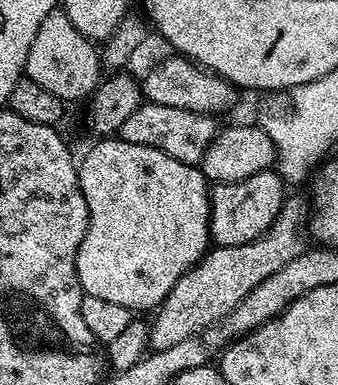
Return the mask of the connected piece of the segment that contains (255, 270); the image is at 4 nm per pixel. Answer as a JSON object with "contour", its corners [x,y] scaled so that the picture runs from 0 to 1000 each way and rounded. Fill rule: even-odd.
{"contour":[[[867,506],[846,509],[843,535],[825,548],[805,590],[766,621],[743,631],[719,631],[707,642],[660,642],[657,636],[621,644],[595,670],[586,688],[556,699],[506,745],[462,805],[464,826],[441,844],[441,894],[453,906],[491,906],[518,901],[518,891],[541,891],[541,881],[565,881],[577,868],[598,865],[612,849],[648,839],[778,725],[793,725],[825,704],[825,694],[861,683],[888,657],[908,644],[908,605],[896,587],[908,574],[908,532]],[[893,584],[893,590],[891,590]],[[893,595],[893,597],[891,597]]]}

